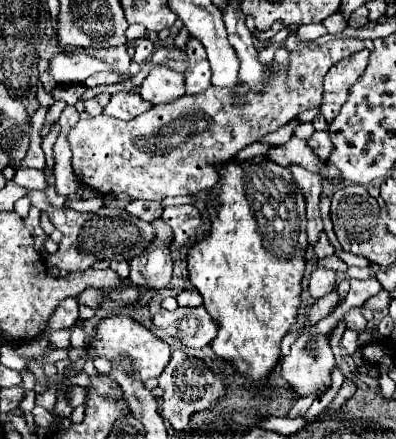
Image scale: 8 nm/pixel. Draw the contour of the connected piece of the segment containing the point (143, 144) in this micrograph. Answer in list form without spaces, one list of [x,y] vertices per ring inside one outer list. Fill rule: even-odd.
[[[335,39],[327,45],[309,45],[289,55],[287,73],[279,73],[277,63],[269,63],[275,77],[269,81],[265,91],[253,91],[245,83],[237,89],[225,91],[209,87],[199,95],[183,95],[173,103],[151,107],[149,111],[137,115],[137,119],[121,121],[107,115],[83,117],[69,131],[69,145],[73,151],[73,173],[89,189],[103,195],[127,193],[131,199],[153,199],[161,201],[175,195],[191,195],[199,191],[213,189],[219,181],[219,169],[235,157],[239,149],[259,141],[263,135],[277,131],[289,119],[297,117],[301,111],[321,105],[323,99],[323,77],[341,59],[363,49],[361,39]]]

